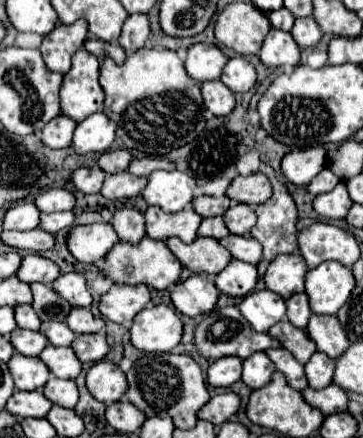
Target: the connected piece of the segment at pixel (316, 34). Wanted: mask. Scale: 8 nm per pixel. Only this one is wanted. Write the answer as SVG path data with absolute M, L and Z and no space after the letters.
M308 16L308 18L298 18L292 32L290 32L296 40L296 44L300 48L308 48L308 46L316 46L322 38L322 32L320 28L316 26L316 22Z

